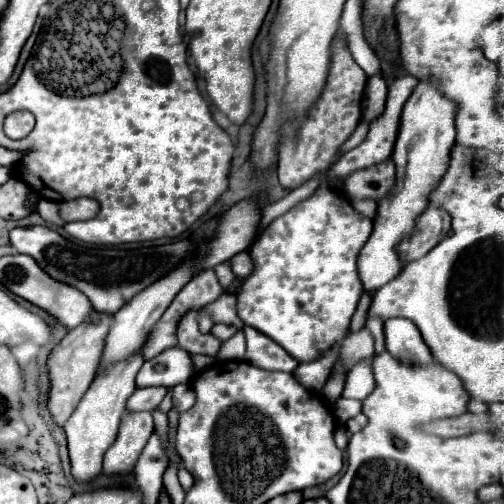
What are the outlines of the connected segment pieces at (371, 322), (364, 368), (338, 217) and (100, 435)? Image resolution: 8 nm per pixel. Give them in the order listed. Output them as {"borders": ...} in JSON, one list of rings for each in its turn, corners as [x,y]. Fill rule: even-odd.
{"borders":[[[[370,316],[368,322],[366,322],[366,328],[372,332],[374,336],[374,342],[376,342],[376,354],[384,352],[386,346],[384,346],[384,320],[382,318],[376,318],[376,316]]],[[[372,358],[362,360],[360,364],[356,364],[348,376],[346,376],[346,386],[342,396],[344,398],[354,398],[354,400],[364,400],[372,388],[374,388],[374,376],[372,376],[372,368],[370,368]]],[[[319,187],[308,200],[276,218],[250,248],[250,256],[256,268],[252,276],[244,280],[242,290],[236,294],[238,316],[244,324],[264,332],[274,342],[278,342],[298,362],[318,360],[332,346],[340,344],[350,330],[350,318],[364,292],[358,278],[356,258],[368,238],[370,220],[356,214],[350,202],[339,191]]],[[[138,352],[138,354],[130,356],[128,360],[122,360],[116,366],[108,368],[108,372],[100,374],[98,378],[94,378],[92,386],[88,388],[88,392],[80,400],[78,408],[74,410],[74,414],[64,424],[64,432],[66,432],[66,440],[68,440],[68,452],[70,452],[70,466],[72,466],[70,472],[72,472],[76,482],[88,484],[96,476],[100,476],[104,452],[116,440],[120,416],[126,408],[126,400],[136,390],[134,378],[136,378],[142,364],[144,364],[144,358]]]]}

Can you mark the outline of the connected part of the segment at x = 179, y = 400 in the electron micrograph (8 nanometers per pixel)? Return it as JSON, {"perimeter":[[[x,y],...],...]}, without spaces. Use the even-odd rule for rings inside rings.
{"perimeter":[[[178,384],[178,386],[174,386],[174,398],[172,398],[172,402],[174,402],[174,408],[178,412],[186,412],[188,408],[192,408],[194,402],[196,402],[196,394],[194,394],[192,386],[190,384]]]}

